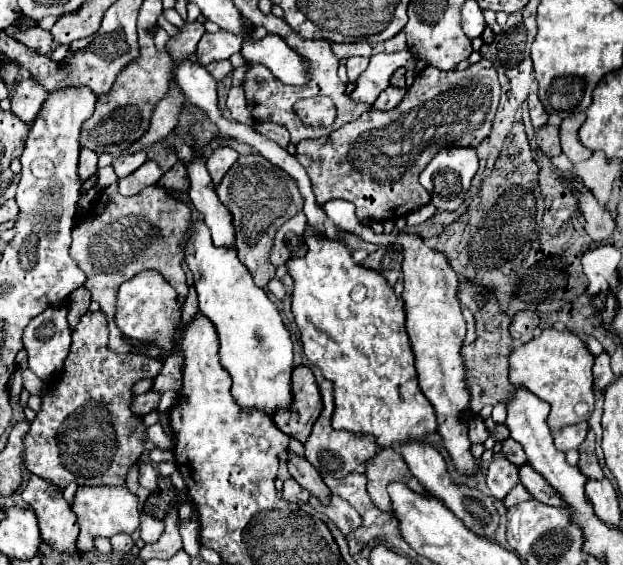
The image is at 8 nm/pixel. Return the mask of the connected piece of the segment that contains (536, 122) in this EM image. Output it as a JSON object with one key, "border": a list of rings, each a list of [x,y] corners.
{"border":[[[531,93],[529,97],[527,97],[527,103],[529,103],[529,113],[531,113],[531,121],[533,121],[533,127],[535,129],[539,129],[539,127],[543,127],[543,125],[547,125],[547,111],[543,109],[543,105],[541,105],[541,101],[539,101],[539,97],[537,97],[537,93]]]}

